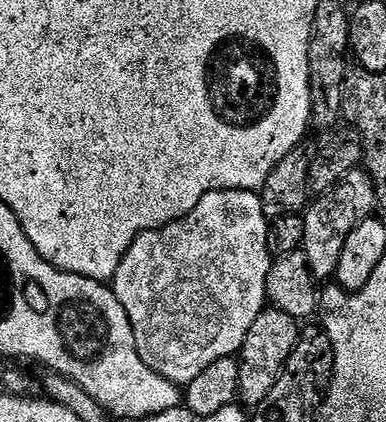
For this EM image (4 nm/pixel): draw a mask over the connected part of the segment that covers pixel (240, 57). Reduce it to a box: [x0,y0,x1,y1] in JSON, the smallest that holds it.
[203,33,282,133]

